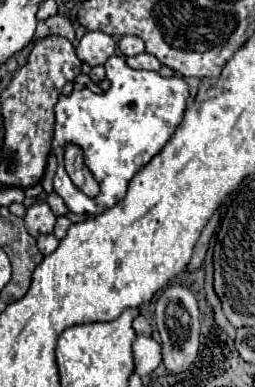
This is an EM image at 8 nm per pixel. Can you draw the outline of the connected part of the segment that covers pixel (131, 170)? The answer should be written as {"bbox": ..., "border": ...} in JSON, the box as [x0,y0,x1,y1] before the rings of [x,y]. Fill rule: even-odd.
{"bbox":[52,56,188,216],"border":[[[122,56],[108,58],[104,68],[106,78],[112,82],[112,88],[108,92],[94,94],[84,88],[74,90],[68,96],[60,94],[54,108],[56,122],[52,148],[58,158],[54,192],[64,200],[70,212],[86,216],[98,216],[116,206],[126,196],[128,184],[134,174],[166,146],[176,126],[182,122],[188,102],[188,86],[182,76],[162,78],[158,72],[132,70]],[[66,144],[78,144],[84,150],[86,166],[100,182],[100,194],[96,198],[82,194],[68,178],[62,160]]]}

